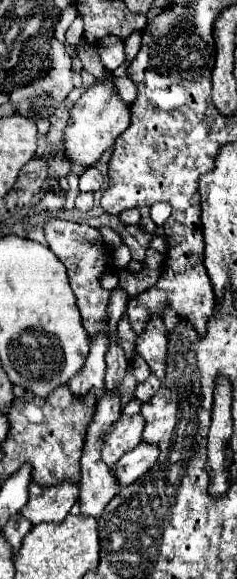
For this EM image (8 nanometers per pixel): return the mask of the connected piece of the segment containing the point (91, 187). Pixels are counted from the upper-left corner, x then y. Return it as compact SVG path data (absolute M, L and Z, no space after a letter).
M95 167L87 169L87 171L79 177L79 189L81 189L81 191L99 191L101 185L103 185L103 177L101 177L101 173L99 173Z

